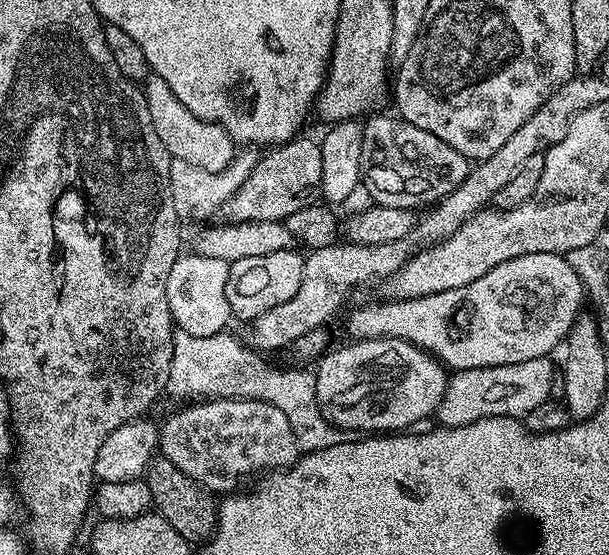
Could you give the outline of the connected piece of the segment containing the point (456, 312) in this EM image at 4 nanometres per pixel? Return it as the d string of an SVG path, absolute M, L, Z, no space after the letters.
M557 252L524 254L508 262L500 262L484 278L468 282L456 290L428 294L411 300L383 299L382 304L366 304L346 320L347 337L354 340L400 338L407 340L434 356L447 369L463 372L484 366L512 366L516 362L532 362L532 358L550 356L553 348L566 340L573 324L583 311L584 289L582 278L576 274L573 263Z

